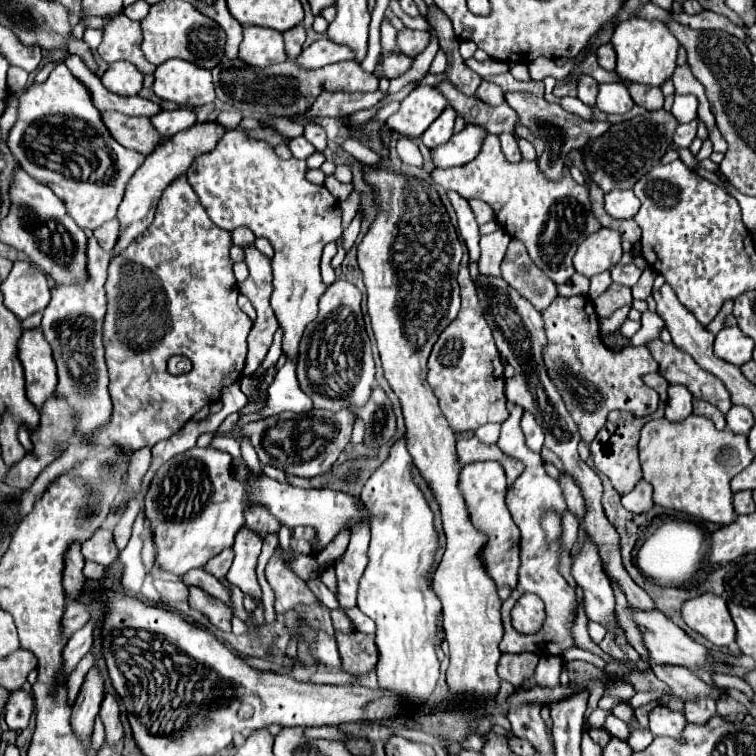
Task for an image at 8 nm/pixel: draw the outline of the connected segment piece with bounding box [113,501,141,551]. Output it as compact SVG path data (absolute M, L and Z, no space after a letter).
M129 501L129 503L127 503L127 509L125 509L123 515L119 517L119 521L117 521L115 529L113 529L113 541L115 541L115 545L117 545L119 551L125 549L125 545L127 545L127 541L129 541L129 537L131 537L133 521L135 521L135 517L139 515L139 511L141 511L141 503L139 503L139 501Z

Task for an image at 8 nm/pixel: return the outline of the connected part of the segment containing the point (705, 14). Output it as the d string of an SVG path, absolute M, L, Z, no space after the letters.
M701 11L697 15L673 13L671 19L681 23L681 25L693 27L693 29L721 29L721 31L727 31L727 33L739 37L739 39L745 39L745 29L743 27L731 23L727 17L723 17L719 13L713 13L713 11Z

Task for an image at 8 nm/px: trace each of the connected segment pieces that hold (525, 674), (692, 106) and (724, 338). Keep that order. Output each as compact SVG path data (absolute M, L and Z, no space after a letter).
M533 653L521 655L503 655L499 661L499 677L509 683L523 683L525 679L533 681L533 671L539 663L539 657Z
M675 95L671 115L679 123L691 123L697 117L697 97L695 95Z
M725 327L715 337L715 355L737 367L751 361L753 347L755 347L753 339L745 337L739 327Z

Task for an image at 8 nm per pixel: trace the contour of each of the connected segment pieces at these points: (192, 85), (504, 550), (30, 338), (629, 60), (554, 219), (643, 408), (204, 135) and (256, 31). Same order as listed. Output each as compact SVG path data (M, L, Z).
M169 59L155 69L153 91L159 99L187 107L199 107L215 101L211 71L181 59Z
M481 461L481 463L469 463L461 471L461 491L465 495L465 501L471 511L471 519L481 531L489 537L489 543L483 551L483 561L487 565L489 575L495 579L497 587L501 585L517 585L517 573L519 573L519 529L513 523L513 517L505 505L505 471L497 461Z
M39 329L23 331L19 339L19 359L25 367L27 399L41 409L57 389L57 367L53 363L51 347Z
M641 17L623 21L615 33L611 35L611 43L615 45L617 53L617 73L623 79L643 83L643 85L657 85L661 87L667 79L671 79L677 67L677 39L661 21L647 21Z
M497 135L485 137L481 153L471 163L451 169L435 169L431 179L436 185L457 191L465 199L481 199L491 205L499 225L527 247L533 263L553 283L567 283L571 279L575 273L571 259L579 243L601 229L601 223L597 223L591 211L589 189L585 185L577 185L569 171L565 171L561 181L549 181L535 161L509 163L501 151Z
M587 295L557 297L551 307L543 311L543 319L549 339L549 345L543 351L547 373L559 387L567 411L579 425L579 433L585 443L593 441L613 409L625 409L637 417L655 413L659 395L643 383L641 375L655 373L657 361L651 357L647 347L627 347L619 353L609 351L601 341L599 317Z
M197 123L195 127L189 127L177 135L173 135L171 139L167 139L163 145L159 145L153 153L147 155L143 167L139 171L135 171L135 175L129 179L127 183L127 189L125 189L125 197L119 205L119 213L117 213L117 219L119 219L119 239L117 239L117 245L113 249L111 255L117 255L121 253L125 247L129 247L129 243L133 239L137 239L137 235L143 235L145 229L153 223L153 215L155 215L155 207L159 203L159 197L161 193L167 189L167 185L177 179L179 175L187 173L187 169L191 167L193 159L201 153L207 153L207 151L213 151L217 141L221 139L221 135L225 133L225 129L221 125L213 125L213 123Z
M245 27L239 59L253 67L269 67L287 59L283 35L267 27Z

